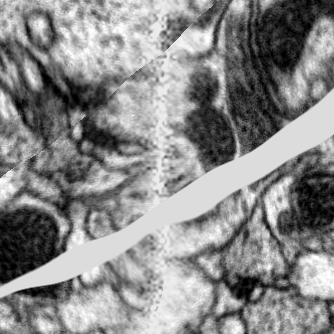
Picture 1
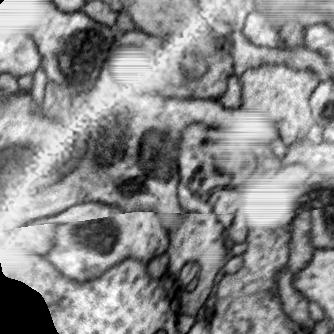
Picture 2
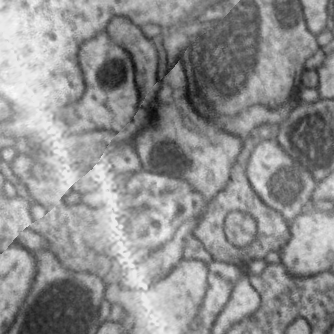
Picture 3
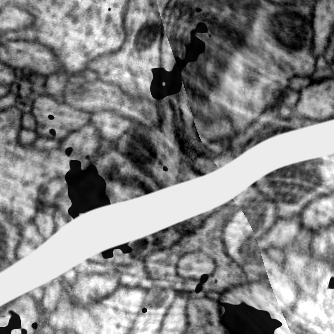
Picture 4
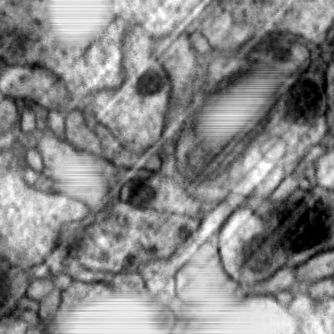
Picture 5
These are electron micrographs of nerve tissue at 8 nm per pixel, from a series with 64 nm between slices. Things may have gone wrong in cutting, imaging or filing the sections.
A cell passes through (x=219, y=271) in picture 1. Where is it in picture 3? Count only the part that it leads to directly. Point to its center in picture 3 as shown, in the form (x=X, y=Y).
(x=194, y=249)

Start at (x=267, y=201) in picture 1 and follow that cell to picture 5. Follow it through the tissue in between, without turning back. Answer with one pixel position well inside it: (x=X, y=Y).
(x=250, y=253)

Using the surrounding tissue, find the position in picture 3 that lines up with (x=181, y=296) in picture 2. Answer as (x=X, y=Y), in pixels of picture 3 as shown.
(x=37, y=157)

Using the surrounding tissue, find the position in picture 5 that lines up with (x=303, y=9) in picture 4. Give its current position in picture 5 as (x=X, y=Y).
(x=317, y=74)

